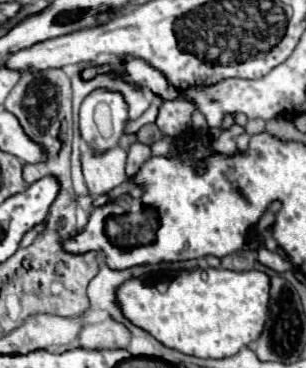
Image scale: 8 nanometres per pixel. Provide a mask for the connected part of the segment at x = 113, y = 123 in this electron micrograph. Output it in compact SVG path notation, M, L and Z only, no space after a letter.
M93 91L79 109L81 137L95 155L113 149L127 125L127 107L121 95L111 91Z

